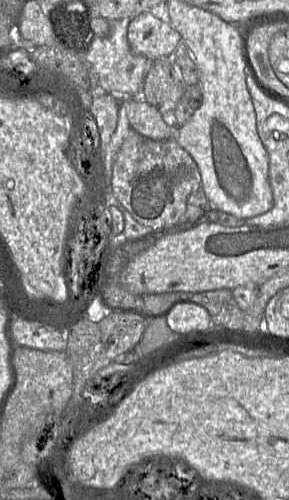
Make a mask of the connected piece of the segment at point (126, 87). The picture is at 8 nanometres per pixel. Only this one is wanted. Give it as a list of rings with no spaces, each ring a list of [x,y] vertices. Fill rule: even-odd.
[[[131,18],[109,21],[110,32],[106,37],[94,35],[88,50],[83,53],[90,70],[90,91],[102,88],[116,99],[144,99],[144,79],[152,60],[132,51],[128,41],[128,26]]]

